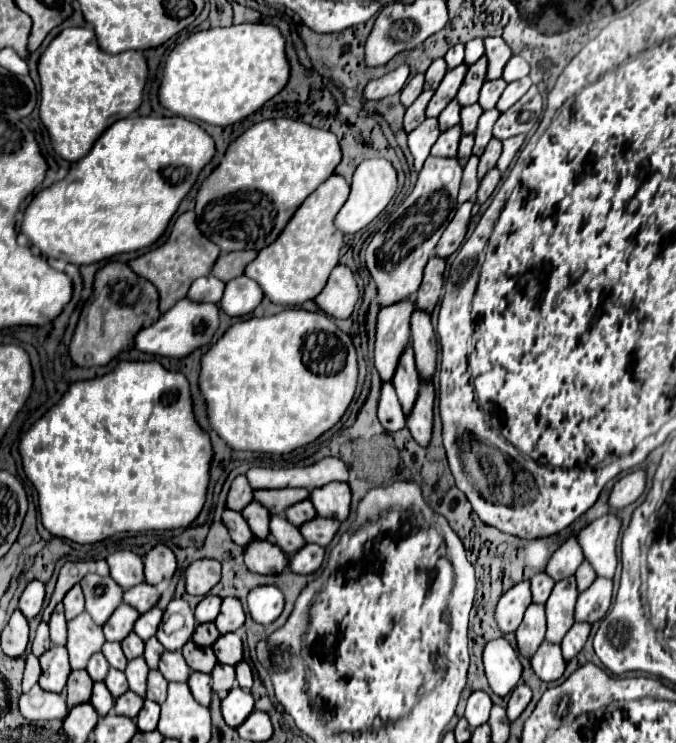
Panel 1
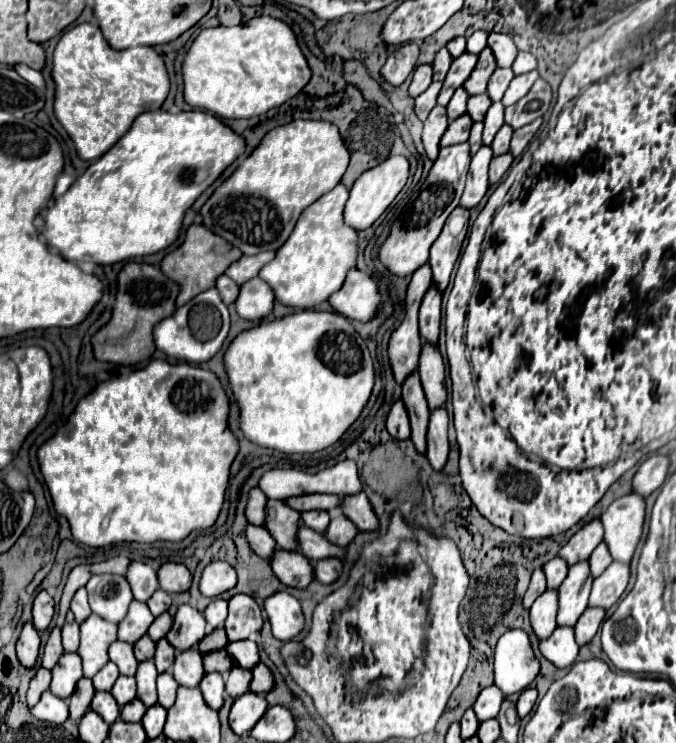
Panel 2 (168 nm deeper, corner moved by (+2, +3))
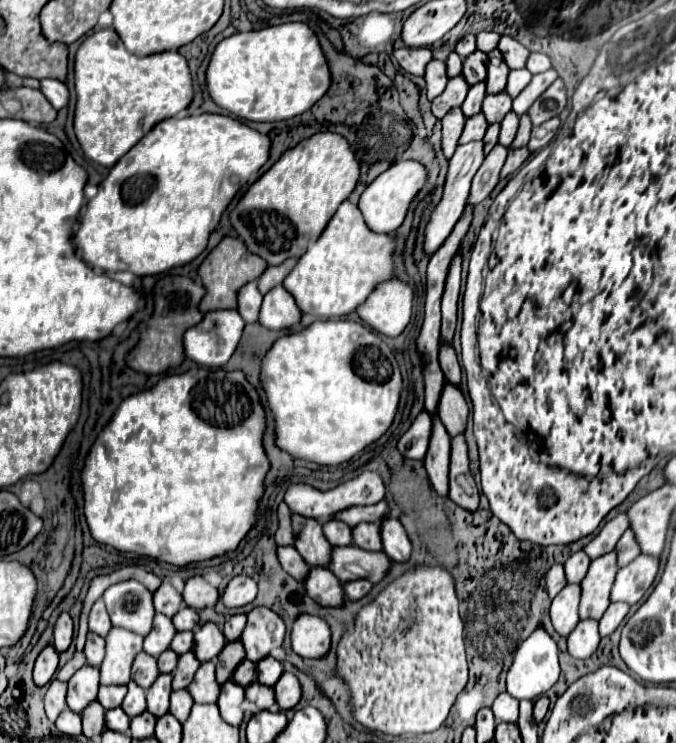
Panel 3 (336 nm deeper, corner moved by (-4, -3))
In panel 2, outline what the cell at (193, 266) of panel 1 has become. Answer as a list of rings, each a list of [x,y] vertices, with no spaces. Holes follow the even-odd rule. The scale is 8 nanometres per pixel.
[[[190,225],[186,229],[186,237],[182,241],[182,245],[178,245],[174,251],[170,251],[162,263],[160,269],[166,277],[170,277],[172,281],[176,281],[180,285],[180,293],[176,297],[176,307],[184,305],[186,301],[190,301],[192,297],[196,297],[198,293],[210,289],[214,285],[214,279],[218,275],[222,275],[226,271],[226,267],[230,263],[234,263],[240,257],[240,249],[236,249],[234,245],[230,245],[228,241],[224,241],[222,237],[210,233],[208,229],[204,229],[202,225]]]

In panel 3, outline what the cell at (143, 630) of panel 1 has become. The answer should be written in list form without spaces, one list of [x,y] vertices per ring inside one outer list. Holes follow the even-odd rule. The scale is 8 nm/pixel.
[[[192,631],[176,633],[176,637],[174,637],[174,641],[172,641],[172,649],[174,649],[178,655],[192,651],[192,647],[194,647],[194,633],[192,633]]]

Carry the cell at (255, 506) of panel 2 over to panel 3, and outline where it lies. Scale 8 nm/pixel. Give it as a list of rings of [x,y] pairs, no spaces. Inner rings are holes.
[[[280,503],[278,507],[278,519],[280,519],[280,527],[276,533],[276,543],[278,545],[294,545],[294,531],[292,531],[292,513],[286,515],[286,503]]]

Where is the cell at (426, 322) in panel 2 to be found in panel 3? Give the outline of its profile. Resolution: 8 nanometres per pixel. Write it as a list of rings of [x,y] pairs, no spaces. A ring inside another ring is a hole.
[[[446,343],[440,345],[440,367],[446,375],[446,381],[450,381],[450,385],[454,385],[454,387],[460,387],[462,369],[458,365],[458,359],[456,359],[452,345],[446,345]]]

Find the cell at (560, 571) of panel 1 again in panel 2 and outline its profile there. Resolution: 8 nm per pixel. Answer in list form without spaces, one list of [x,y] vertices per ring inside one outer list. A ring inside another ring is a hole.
[[[594,519],[570,537],[570,541],[560,549],[558,557],[564,557],[564,561],[568,561],[568,567],[578,561],[586,561],[590,553],[596,549],[596,545],[602,541],[602,535],[604,535],[604,529],[600,521]]]

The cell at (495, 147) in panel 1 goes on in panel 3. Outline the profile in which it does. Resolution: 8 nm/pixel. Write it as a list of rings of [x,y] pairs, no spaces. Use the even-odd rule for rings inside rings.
[[[524,113],[524,115],[520,115],[520,127],[518,127],[516,139],[510,145],[510,149],[514,149],[514,147],[526,147],[528,139],[530,139],[530,133],[532,133],[532,121],[530,121],[528,113]]]

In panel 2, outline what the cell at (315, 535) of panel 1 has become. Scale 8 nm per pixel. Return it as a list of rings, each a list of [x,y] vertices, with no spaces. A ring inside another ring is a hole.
[[[340,515],[340,517],[334,517],[334,519],[330,521],[324,537],[326,537],[328,541],[332,541],[334,545],[338,545],[338,547],[346,547],[346,545],[354,539],[356,533],[358,533],[356,525],[354,525],[348,517]]]

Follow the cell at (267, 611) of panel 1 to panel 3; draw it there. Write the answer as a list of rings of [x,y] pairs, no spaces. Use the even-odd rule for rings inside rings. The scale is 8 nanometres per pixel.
[[[300,615],[292,627],[292,649],[300,657],[322,659],[332,645],[330,625],[316,615]]]

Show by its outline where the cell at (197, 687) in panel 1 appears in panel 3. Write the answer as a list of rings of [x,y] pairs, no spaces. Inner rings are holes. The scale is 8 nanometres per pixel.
[[[228,681],[222,685],[222,693],[218,697],[218,707],[220,707],[220,715],[226,723],[230,725],[240,725],[244,719],[244,711],[242,711],[242,701],[244,701],[244,689],[238,687],[234,681]]]

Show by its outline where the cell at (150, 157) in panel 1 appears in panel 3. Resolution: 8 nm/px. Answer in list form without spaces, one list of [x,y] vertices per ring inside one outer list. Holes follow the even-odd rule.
[[[202,113],[164,119],[112,167],[110,175],[102,181],[98,195],[88,201],[74,235],[84,261],[94,269],[130,271],[140,277],[160,275],[168,269],[188,265],[202,255],[210,233],[218,227],[230,201],[268,157],[270,137],[228,115]]]

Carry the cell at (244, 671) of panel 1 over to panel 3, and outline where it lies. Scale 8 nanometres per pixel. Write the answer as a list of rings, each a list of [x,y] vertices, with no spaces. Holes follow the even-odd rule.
[[[284,673],[280,677],[280,681],[274,685],[274,691],[276,691],[276,703],[282,711],[296,707],[300,697],[302,697],[300,683],[298,683],[296,675],[292,675],[292,673]]]

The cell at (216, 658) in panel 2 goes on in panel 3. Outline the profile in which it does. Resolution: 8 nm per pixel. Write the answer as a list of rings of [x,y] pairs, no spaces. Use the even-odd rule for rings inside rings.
[[[242,661],[238,665],[238,669],[234,671],[234,677],[232,677],[234,683],[242,685],[242,687],[248,687],[250,683],[256,681],[256,663],[250,663],[250,661]]]

